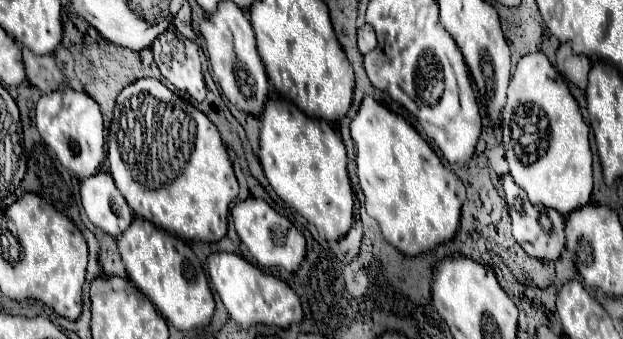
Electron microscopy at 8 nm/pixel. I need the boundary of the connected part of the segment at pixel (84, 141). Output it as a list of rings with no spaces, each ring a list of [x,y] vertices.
[[[66,86],[64,92],[42,96],[36,104],[36,128],[44,142],[54,150],[60,164],[76,174],[78,180],[98,172],[98,166],[104,158],[104,126],[100,108],[86,92],[74,92],[70,86]]]

